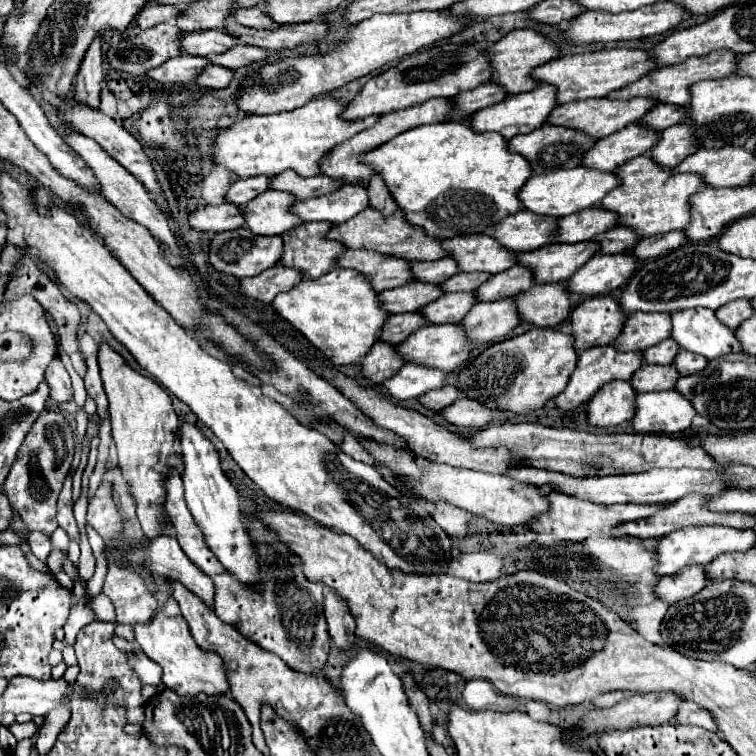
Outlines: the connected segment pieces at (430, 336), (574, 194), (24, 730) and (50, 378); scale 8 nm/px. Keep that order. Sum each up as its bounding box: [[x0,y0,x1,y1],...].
[[398,324,472,372],[518,168,618,218],[10,722,36,740],[44,358,72,402]]

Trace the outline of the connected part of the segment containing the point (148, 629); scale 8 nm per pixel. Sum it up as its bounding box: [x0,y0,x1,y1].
[134,598,228,696]

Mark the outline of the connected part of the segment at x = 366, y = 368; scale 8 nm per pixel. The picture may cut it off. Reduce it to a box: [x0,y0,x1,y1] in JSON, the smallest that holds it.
[362,342,404,384]

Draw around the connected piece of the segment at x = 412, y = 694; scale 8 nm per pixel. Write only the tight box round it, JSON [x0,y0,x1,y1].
[400,674,434,736]

